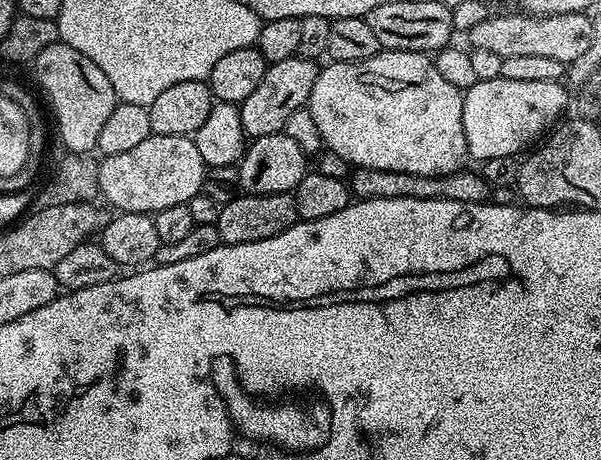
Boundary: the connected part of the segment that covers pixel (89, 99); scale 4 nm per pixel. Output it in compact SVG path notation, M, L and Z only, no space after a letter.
M62 43L45 47L45 51L37 55L33 69L51 104L55 129L63 140L64 150L68 154L90 154L95 149L97 135L101 135L102 125L107 122L109 115L113 115L113 107L117 104L113 83L109 83L105 71L101 71L93 59L85 59L81 51Z

